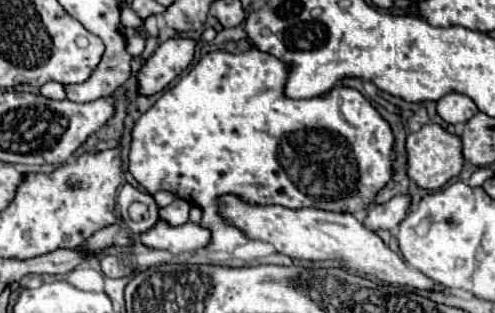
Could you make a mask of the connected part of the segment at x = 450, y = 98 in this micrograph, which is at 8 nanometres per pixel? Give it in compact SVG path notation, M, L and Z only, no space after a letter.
M451 92L437 102L437 114L449 124L465 124L471 116L475 116L475 112L475 102L465 94Z

